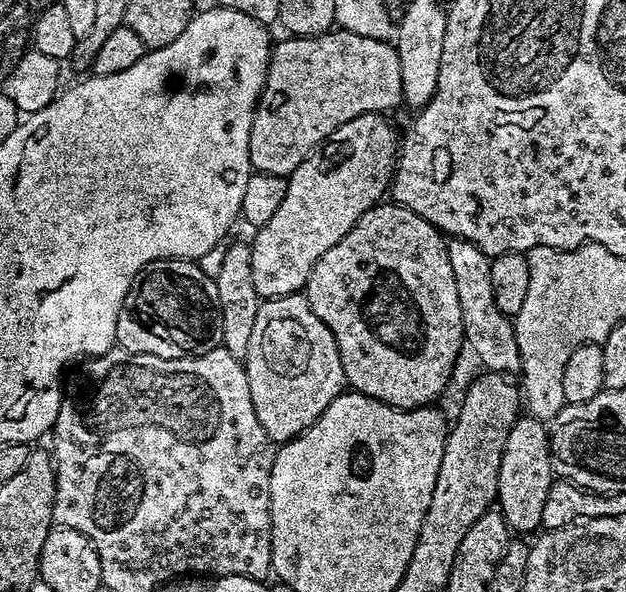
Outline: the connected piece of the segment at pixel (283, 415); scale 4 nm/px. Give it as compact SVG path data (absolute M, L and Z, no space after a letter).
M302 292L273 297L260 304L253 335L249 335L245 364L253 411L257 411L257 419L269 439L276 443L292 441L298 433L305 432L347 385L333 331L317 319Z

